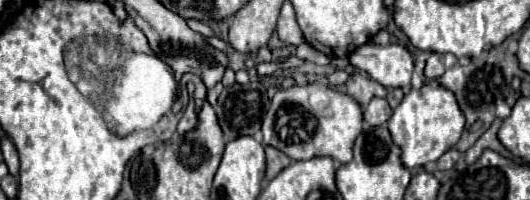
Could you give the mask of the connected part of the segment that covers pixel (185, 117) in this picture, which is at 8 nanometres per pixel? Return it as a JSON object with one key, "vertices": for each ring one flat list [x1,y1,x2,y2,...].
{"vertices":[[193,83,187,84,187,90,189,92,190,99,187,106,183,110,182,119,180,119,180,123,178,123,178,133,180,133,180,135,184,135,184,133,188,133,188,131,194,131,194,127,197,125,197,118,194,110,195,102,193,98]]}

